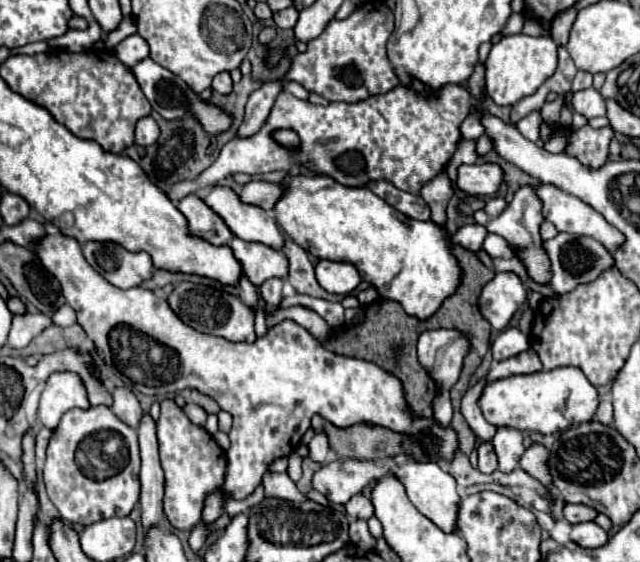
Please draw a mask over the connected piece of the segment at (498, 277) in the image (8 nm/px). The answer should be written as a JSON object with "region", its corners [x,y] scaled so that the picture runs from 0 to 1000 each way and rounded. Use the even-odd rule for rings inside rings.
{"region":[[[773,488],[748,527],[748,552],[764,569],[767,584],[786,587],[805,552],[820,537],[820,512],[808,488]]]}

